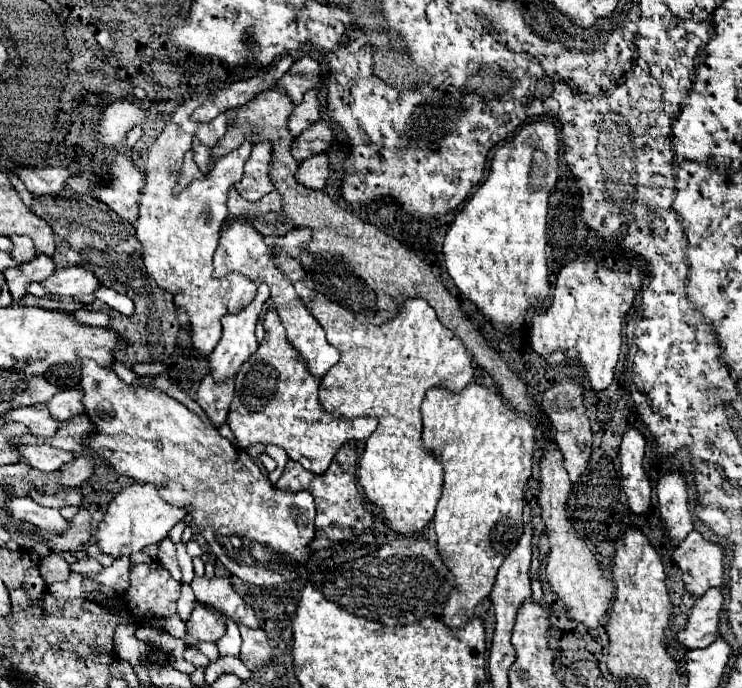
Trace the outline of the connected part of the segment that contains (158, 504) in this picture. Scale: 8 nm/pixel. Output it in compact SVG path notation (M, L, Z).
M132 484L118 492L114 500L108 504L104 518L98 524L96 546L102 554L118 560L122 556L130 556L140 552L148 544L158 544L170 532L170 528L180 522L188 512L184 508L170 506L158 496L158 488L154 484Z

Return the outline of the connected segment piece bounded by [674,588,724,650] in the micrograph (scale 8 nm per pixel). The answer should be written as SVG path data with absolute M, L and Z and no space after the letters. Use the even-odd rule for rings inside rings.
M710 588L708 592L704 592L694 602L684 628L678 630L674 640L688 650L706 648L706 644L712 644L720 636L718 614L722 610L722 600L724 598L720 588Z

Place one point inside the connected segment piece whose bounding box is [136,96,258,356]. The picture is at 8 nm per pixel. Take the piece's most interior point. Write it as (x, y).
(179, 232)

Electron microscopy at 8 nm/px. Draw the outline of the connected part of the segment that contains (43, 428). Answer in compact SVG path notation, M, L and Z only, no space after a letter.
M34 406L34 408L14 408L10 412L4 412L2 418L6 422L22 422L24 426L28 426L28 430L32 434L40 434L40 436L52 436L58 430L58 424L60 424L42 406Z

